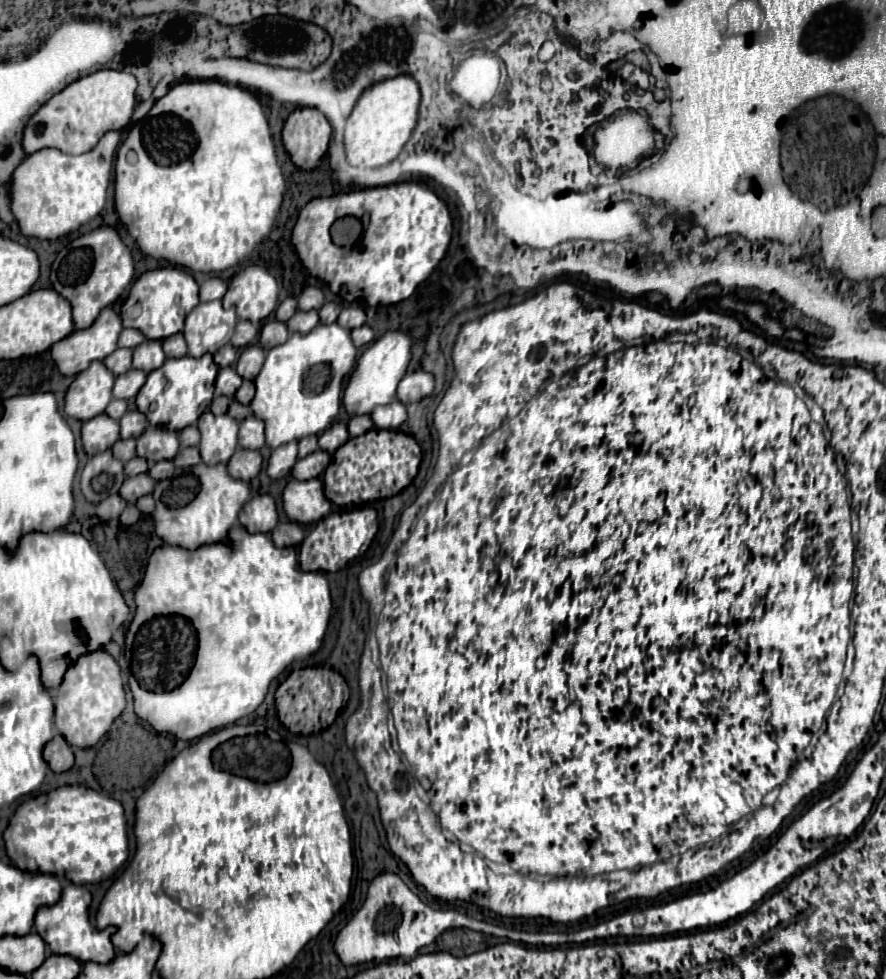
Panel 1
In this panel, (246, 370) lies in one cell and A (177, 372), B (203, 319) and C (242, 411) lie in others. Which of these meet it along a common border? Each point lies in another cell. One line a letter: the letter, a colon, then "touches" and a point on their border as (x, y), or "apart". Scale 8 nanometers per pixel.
A: apart
B: apart
C: apart

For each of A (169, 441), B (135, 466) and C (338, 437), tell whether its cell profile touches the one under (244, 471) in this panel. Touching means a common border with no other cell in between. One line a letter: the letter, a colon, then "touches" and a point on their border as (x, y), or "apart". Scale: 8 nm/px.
A: apart
B: apart
C: apart

